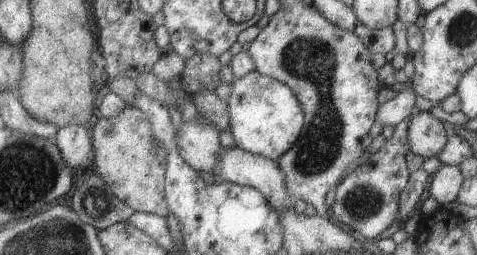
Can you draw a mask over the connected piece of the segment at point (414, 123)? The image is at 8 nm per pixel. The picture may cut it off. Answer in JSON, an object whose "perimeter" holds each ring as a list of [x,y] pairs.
{"perimeter":[[[415,111],[410,115],[407,139],[410,151],[416,156],[437,156],[444,148],[448,134],[442,121],[436,119],[430,111]]]}

